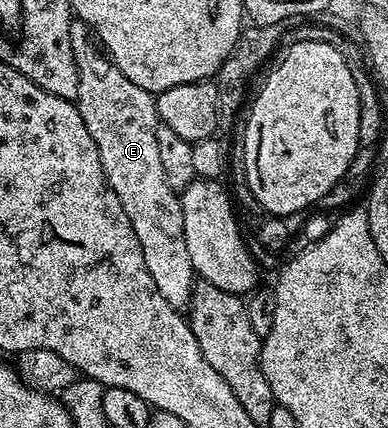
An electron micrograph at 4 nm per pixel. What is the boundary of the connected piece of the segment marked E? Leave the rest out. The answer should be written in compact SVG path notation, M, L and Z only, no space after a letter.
M72 21L69 40L73 40L73 60L77 60L77 96L73 101L81 112L81 120L85 120L85 128L89 128L89 136L93 136L93 144L97 144L109 188L117 192L117 200L121 200L121 208L125 208L125 216L129 216L129 224L133 224L137 240L141 240L145 268L149 268L149 276L153 276L157 292L161 292L175 310L182 311L191 301L191 289L195 287L197 275L189 260L189 248L185 248L183 203L180 195L169 188L169 180L165 180L165 172L161 168L161 151L157 149L157 128L161 123L155 110L155 98L145 88L137 88L137 84L133 84L133 80L115 66L93 41L91 29L85 23Z

